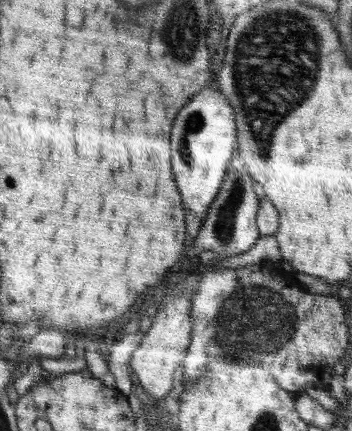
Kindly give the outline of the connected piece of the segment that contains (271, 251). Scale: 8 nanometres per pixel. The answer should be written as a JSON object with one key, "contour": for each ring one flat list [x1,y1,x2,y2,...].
{"contour":[[263,236,256,240,256,244,236,256,231,256,228,259,215,260,215,267,222,268,242,268,248,264,262,263,262,262,277,262,281,261,282,255,280,254,280,248,276,236]]}

